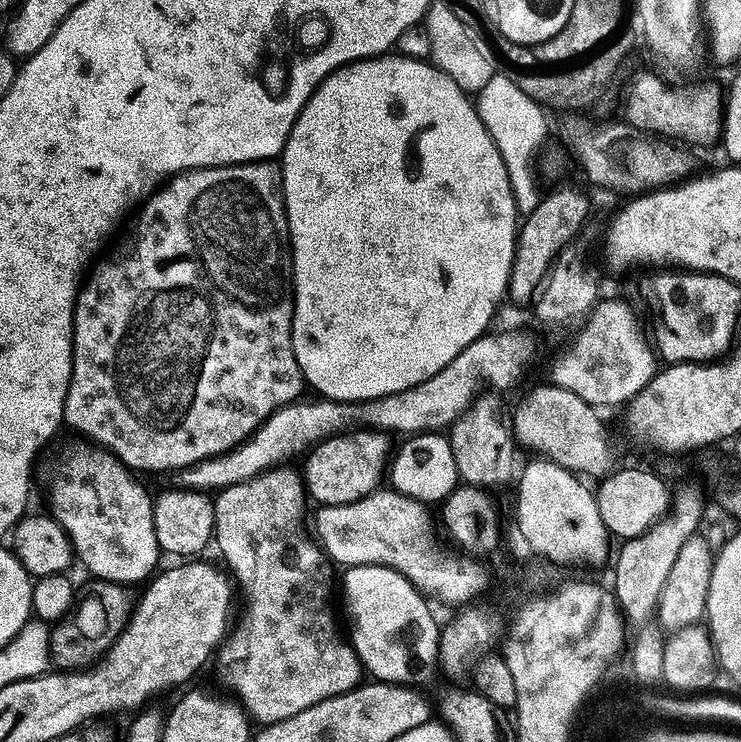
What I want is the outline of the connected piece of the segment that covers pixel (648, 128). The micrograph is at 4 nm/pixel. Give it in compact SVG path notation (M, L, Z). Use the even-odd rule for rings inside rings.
M644 72L641 76L636 76L632 80L632 85L628 88L628 97L624 100L624 116L623 119L629 124L632 128L636 129L637 133L640 134L656 134L652 132L658 132L659 137L662 138L672 138L668 136L684 136L684 140L688 144L712 144L721 139L722 136L722 92L719 92L716 88L696 88L693 92L675 92L670 85L666 84L664 81L659 80L652 72Z

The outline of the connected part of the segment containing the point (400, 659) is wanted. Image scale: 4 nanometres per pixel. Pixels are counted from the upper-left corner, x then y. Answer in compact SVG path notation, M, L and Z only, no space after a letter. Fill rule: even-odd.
M349 568L343 573L344 600L348 603L348 616L352 619L350 643L360 657L361 665L373 681L381 684L416 686L419 680L428 680L432 676L431 668L437 667L439 661L439 638L441 629L436 620L428 616L424 608L420 608L422 593L411 584L401 572L393 568Z

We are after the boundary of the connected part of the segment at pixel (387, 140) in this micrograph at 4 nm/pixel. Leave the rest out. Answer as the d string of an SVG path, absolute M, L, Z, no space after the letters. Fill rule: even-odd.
M385 54L385 55L382 55L382 56L377 56L377 57L376 57L376 59L375 59L375 60L360 60L360 61L358 61L358 63L356 63L356 64L348 64L348 65L346 65L346 66L345 66L345 67L344 67L344 68L339 68L339 70L337 70L337 72L336 72L336 73L335 73L335 74L333 74L333 75L332 75L332 76L331 76L331 77L330 77L330 78L326 78L326 82L322 82L322 86L321 86L321 87L320 87L320 88L319 88L319 90L318 90L318 91L316 91L316 92L315 92L315 93L314 93L314 95L313 95L313 96L312 96L312 97L311 97L311 98L310 98L310 102L309 102L309 103L308 103L308 105L307 105L307 106L305 106L305 108L304 108L304 109L303 109L303 110L302 110L302 114L301 114L301 115L300 115L300 117L299 117L299 118L298 118L298 122L297 122L297 123L296 123L296 125L295 125L295 126L294 126L294 130L293 130L293 131L292 131L292 133L291 133L291 134L290 134L290 138L289 138L289 139L288 139L288 144L287 144L287 146L285 146L285 147L284 147L284 155L283 155L283 157L282 157L282 171L283 171L283 174L284 174L284 201L285 201L285 202L286 202L286 206L287 206L287 207L288 207L288 225L289 225L289 226L290 226L290 234L291 234L291 235L292 235L292 263L293 263L293 265L294 265L294 279L295 279L295 281L296 281L296 317L295 317L295 318L294 318L294 322L293 322L293 323L292 323L292 341L293 341L293 342L294 342L294 354L295 354L295 355L296 355L296 357L297 357L297 358L298 358L298 366L299 366L299 367L300 367L300 369L301 369L301 370L302 370L302 374L303 374L303 375L304 375L304 383L305 383L305 385L307 385L307 387L308 387L308 388L309 388L309 389L311 389L311 391L312 391L312 388L313 388L313 390L314 390L314 391L316 391L316 392L313 392L313 393L316 393L316 394L319 394L319 395L320 395L320 396L321 396L321 397L323 397L323 399L326 399L326 400L337 400L337 402L339 402L339 403L340 403L340 404L350 404L350 403L362 403L362 402L363 402L363 401L364 401L364 400L374 400L374 399L386 399L386 398L387 398L387 397L388 397L388 396L390 396L390 395L396 395L396 394L402 394L402 393L403 393L403 392L404 392L404 391L408 391L408 390L410 390L410 389L411 389L411 388L412 388L412 387L416 387L416 386L418 386L418 385L419 385L419 384L420 384L420 383L424 383L424 382L426 382L426 381L427 381L427 380L428 380L428 379L432 379L432 378L434 378L434 376L435 376L435 375L438 375L438 374L439 374L439 372L440 372L440 371L442 371L442 370L445 370L445 368L446 368L446 366L449 366L449 364L451 364L451 363L452 363L452 362L454 362L454 360L455 360L455 359L456 359L456 358L458 358L458 356L459 356L459 355L460 355L460 354L462 354L462 352L463 352L463 351L464 351L464 350L466 350L466 348L467 348L467 347L468 347L468 346L470 346L470 345L471 345L471 344L472 344L472 343L474 343L474 342L478 342L478 340L479 340L479 339L482 339L482 337L484 337L484 336L487 336L487 335L489 335L489 332L490 332L490 329L491 329L491 328L488 328L488 327L490 327L490 326L491 326L491 324L492 324L492 319L494 319L494 318L495 318L495 316L496 316L496 311L498 311L498 310L499 310L499 308L500 308L500 303L502 303L502 302L503 302L503 300L506 300L506 297L507 297L507 296L508 296L508 287L509 287L509 286L510 286L510 278L511 278L511 277L512 277L512 271L513 271L513 270L514 270L514 262L515 262L515 261L516 261L516 244L517 244L517 241L518 241L518 237L519 237L519 235L520 235L520 230L521 230L521 227L522 227L522 217L521 217L521 214L520 214L520 211L519 211L519 210L518 210L518 206L517 206L517 205L516 205L516 199L515 199L515 198L514 198L514 190L513 190L513 189L512 189L512 187L511 187L511 186L510 186L510 174L509 174L509 173L508 173L508 171L507 171L507 170L506 170L506 162L502 162L502 154L501 154L501 153L500 153L500 151L499 151L499 150L498 150L498 146L497 146L497 145L496 145L496 143L495 143L495 142L494 142L494 138L490 138L490 134L489 134L489 133L488 133L488 131L487 131L487 130L486 130L486 126L485 126L485 125L484 125L484 123L483 123L483 122L482 122L482 118L481 118L481 117L480 117L480 115L479 115L479 114L478 114L478 110L477 110L477 109L476 109L476 105L475 105L475 103L473 103L473 101L472 101L472 100L471 100L471 99L470 99L470 96L469 96L469 93L467 93L467 92L464 92L464 91L462 91L462 89L460 89L460 87L458 87L458 85L456 85L456 83L455 83L455 82L454 82L454 81L453 81L453 80L451 80L451 79L450 79L450 77L449 77L449 76L447 76L447 75L446 75L446 74L442 74L442 73L441 73L441 72L440 72L440 70L439 70L439 68L437 68L437 67L435 67L435 66L433 66L433 65L432 65L432 64L431 64L431 63L428 63L428 62L425 62L425 61L423 61L423 60L411 60L411 59L410 59L410 58L406 58L406 57L405 57L405 56L402 56L402 55L399 55L399 54Z

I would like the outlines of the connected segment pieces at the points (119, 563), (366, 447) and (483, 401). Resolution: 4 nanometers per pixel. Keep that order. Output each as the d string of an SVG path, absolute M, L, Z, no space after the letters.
M84 446L81 452L76 452L60 469L56 472L56 477L52 480L52 509L50 515L52 519L57 520L62 526L62 530L66 530L66 534L72 543L72 551L75 559L80 560L89 568L90 571L96 575L95 579L100 582L107 582L109 584L123 584L125 586L133 586L132 584L143 585L145 582L151 581L157 575L158 569L161 567L160 559L162 553L160 550L160 543L158 542L158 534L154 530L154 510L156 509L154 503L153 493L148 493L142 485L139 484L137 477L121 462L121 460L112 455L111 452L99 446Z
M361 430L335 436L332 440L316 445L303 461L302 479L307 495L311 499L313 496L317 505L333 508L364 500L379 491L394 450L391 440L385 432Z
M477 397L465 415L453 424L448 436L461 481L467 487L493 490L506 485L511 479L513 481L518 470L515 435L505 423L502 424L502 402L498 399L501 397L492 397L496 398Z

